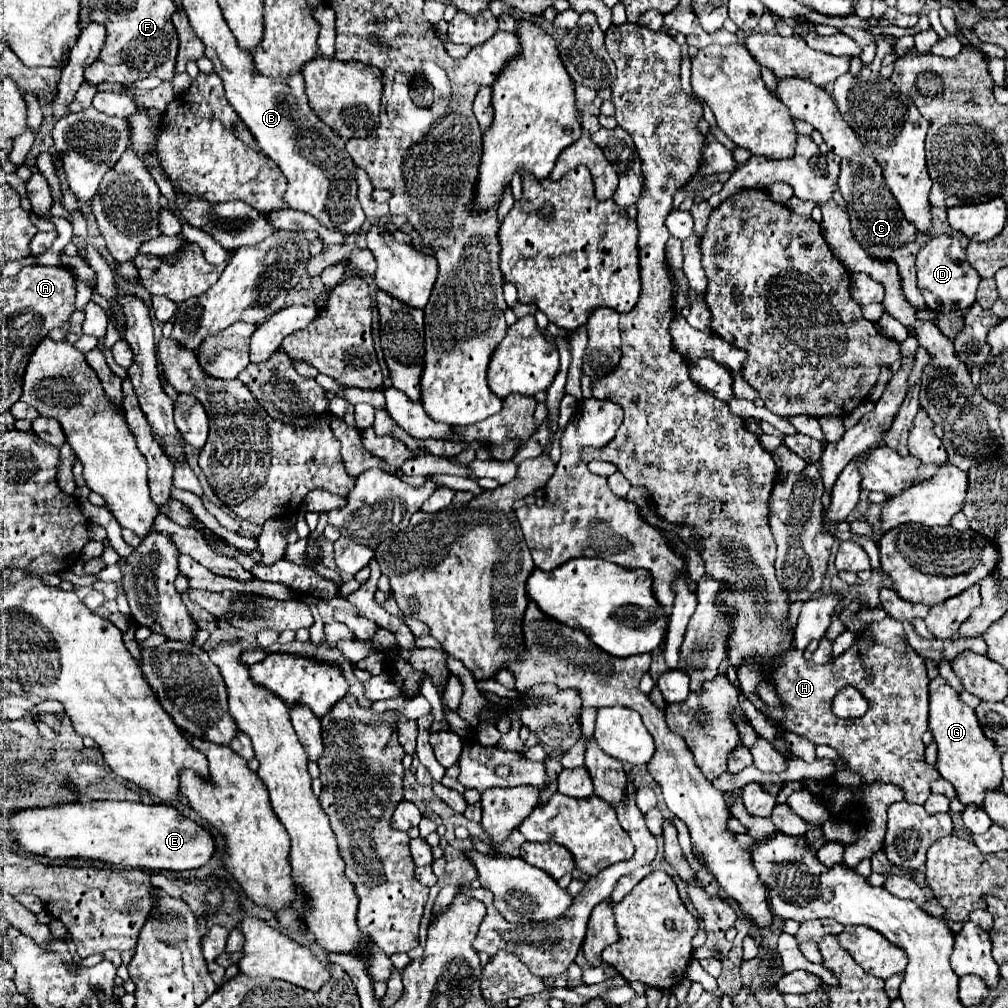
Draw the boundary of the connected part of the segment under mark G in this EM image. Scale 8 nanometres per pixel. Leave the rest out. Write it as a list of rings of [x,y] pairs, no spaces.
[[[935,677],[929,683],[929,731],[937,743],[937,771],[941,777],[955,787],[963,805],[981,805],[985,791],[1001,785],[1001,753],[985,737],[975,711],[961,701],[959,693],[943,677]]]

